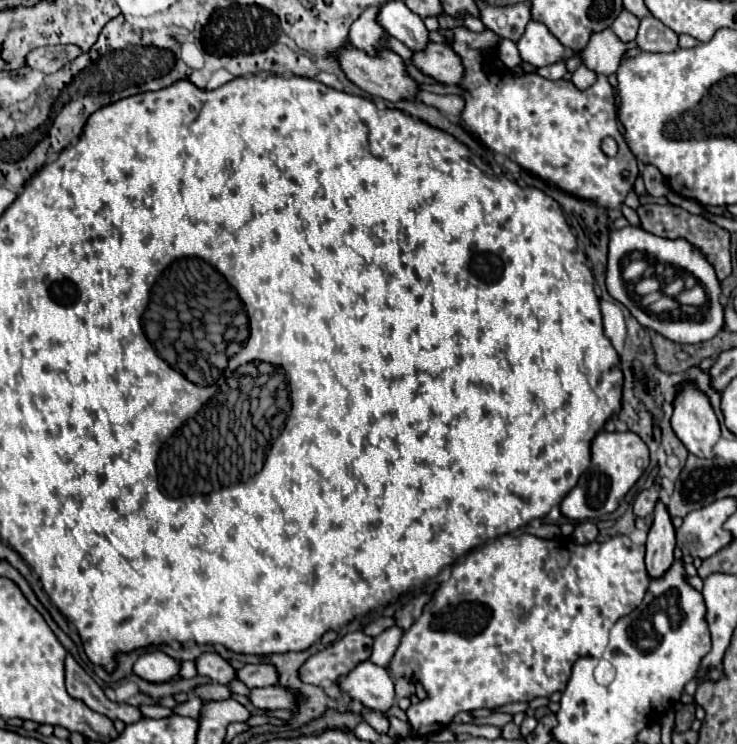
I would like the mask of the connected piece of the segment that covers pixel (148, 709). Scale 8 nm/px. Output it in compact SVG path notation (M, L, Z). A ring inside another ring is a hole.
M139 705L139 711L141 711L145 717L153 717L153 719L161 719L161 717L173 715L171 709L159 707L159 705Z

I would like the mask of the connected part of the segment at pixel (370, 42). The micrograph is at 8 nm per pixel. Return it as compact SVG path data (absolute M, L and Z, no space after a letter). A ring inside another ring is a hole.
M367 7L359 15L359 19L355 19L355 23L351 23L351 31L349 31L349 43L357 49L367 51L369 55L387 47L387 43L385 43L387 33L375 21L377 13L379 13L379 7Z

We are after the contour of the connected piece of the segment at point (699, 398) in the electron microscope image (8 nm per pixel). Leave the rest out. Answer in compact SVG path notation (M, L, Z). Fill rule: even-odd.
M685 385L675 399L671 427L689 453L711 459L713 447L721 437L719 421L709 399L693 385Z

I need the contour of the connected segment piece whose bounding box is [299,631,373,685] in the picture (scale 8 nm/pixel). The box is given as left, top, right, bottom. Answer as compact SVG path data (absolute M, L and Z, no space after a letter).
M361 631L347 633L333 641L323 651L311 655L299 667L299 679L303 683L321 685L323 681L335 681L337 677L349 673L357 663L369 659L373 639Z

